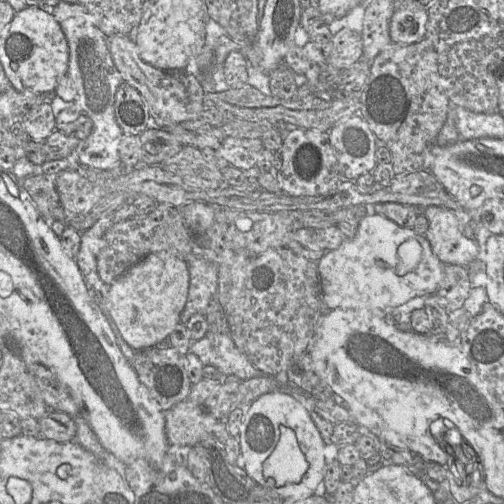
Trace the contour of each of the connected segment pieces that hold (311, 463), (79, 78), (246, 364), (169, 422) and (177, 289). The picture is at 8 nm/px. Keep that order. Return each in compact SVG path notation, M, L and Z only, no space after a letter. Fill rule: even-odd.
M274 390L265 393L250 404L241 423L238 441L240 455L244 461L244 470L260 486L266 487L284 500L304 499L315 493L321 493L321 483L327 464L324 457L325 444L307 409L287 391ZM280 426L289 427L295 432L299 448L308 463L308 469L297 483L288 483L283 486L267 486L263 477L262 465L278 443Z
M60 1L50 11L61 26L68 41L68 76L75 89L74 103L93 122L91 134L80 141L75 148L78 162L83 167L96 170L118 171L122 169L118 147L123 132L116 122L114 103L116 91L123 80L112 60L108 47L108 38L94 24L86 9L78 3Z
M229 326L228 332L207 331L203 338L191 342L190 352L193 352L204 366L213 365L222 374L235 375L242 381L264 375L235 345Z
M189 399L165 412L165 434L169 445L193 446L213 433L217 419Z
M167 251L147 255L119 276L109 287L108 312L124 342L140 351L169 338L181 320L189 281L186 259Z

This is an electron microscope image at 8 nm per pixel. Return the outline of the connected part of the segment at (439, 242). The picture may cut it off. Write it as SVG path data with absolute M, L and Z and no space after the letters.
M427 206L423 212L428 220L425 238L443 265L468 266L474 261L479 247L474 238L466 237L454 212L440 206Z

